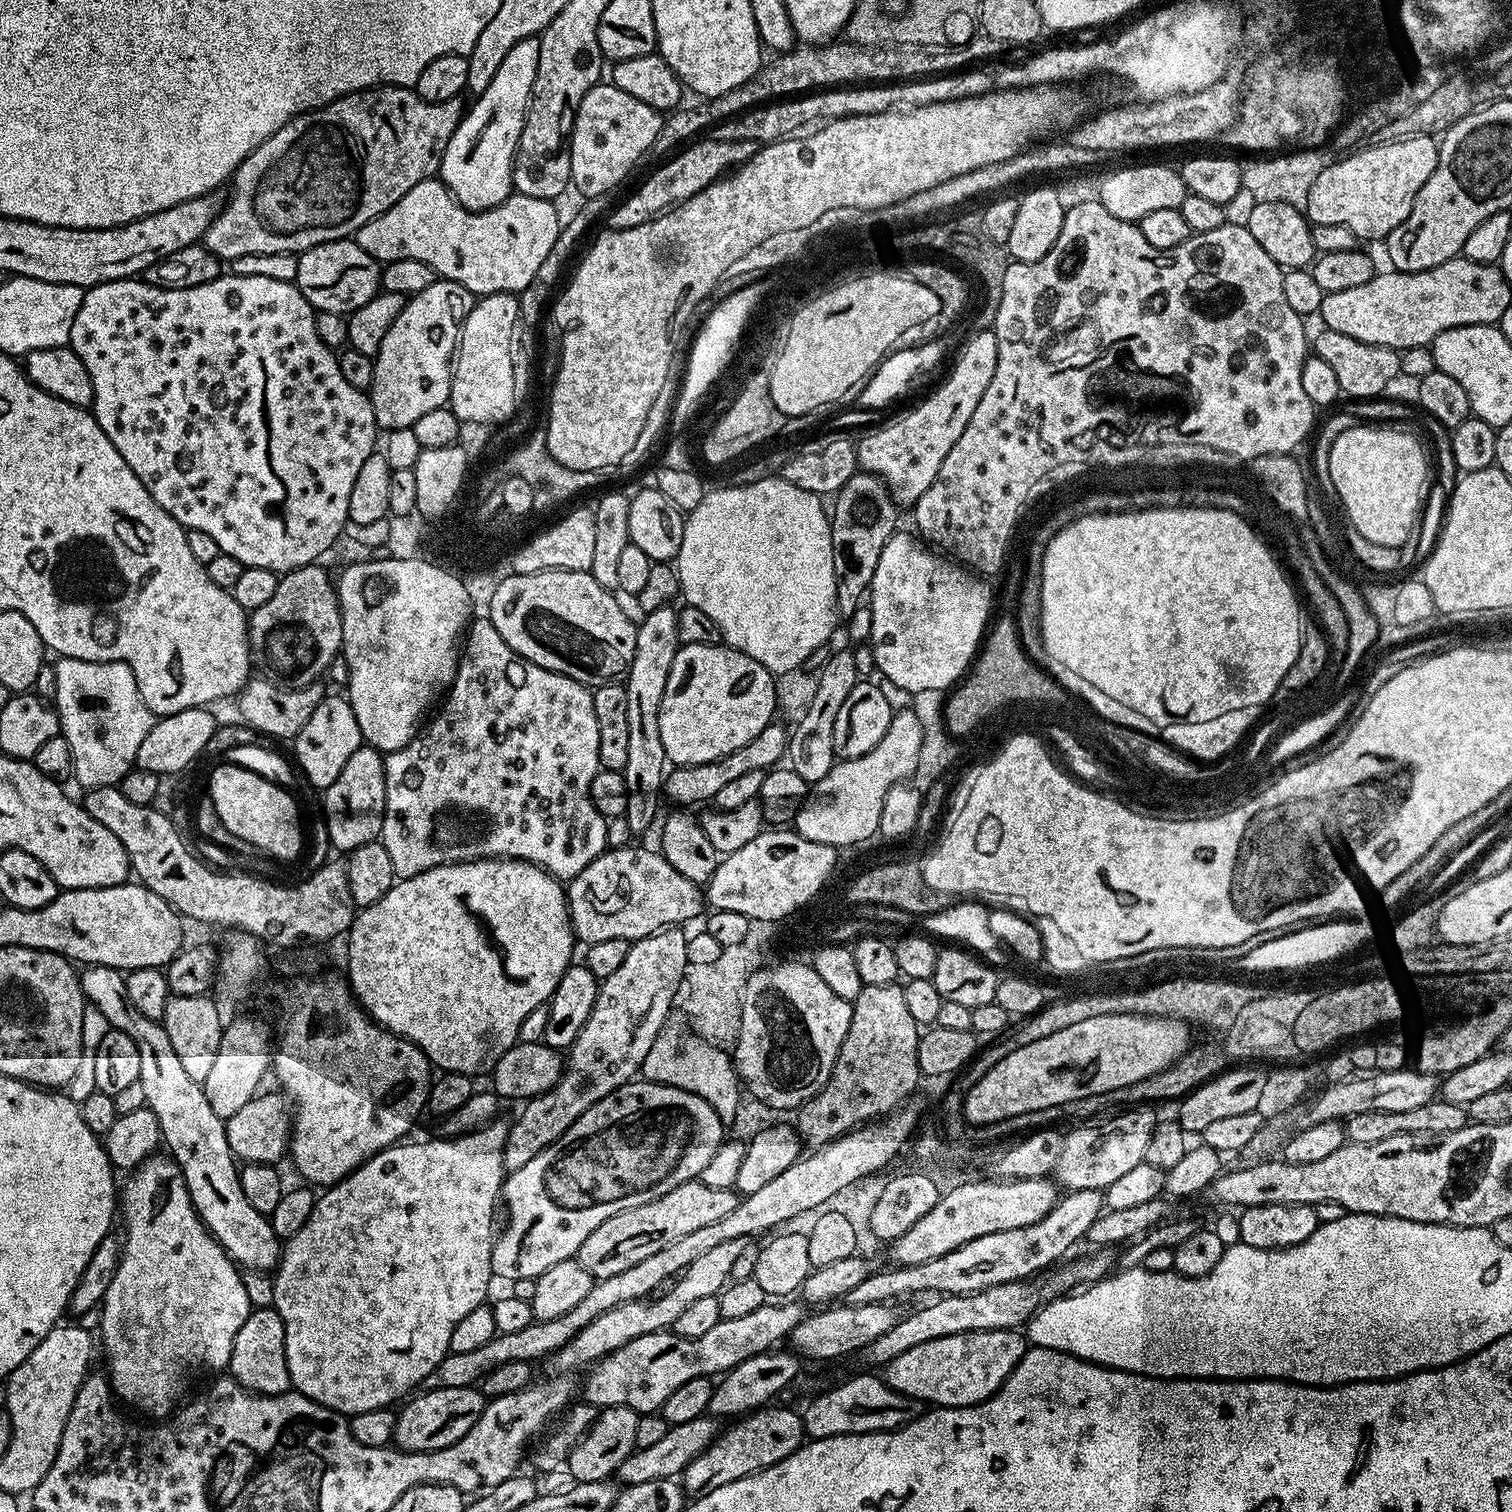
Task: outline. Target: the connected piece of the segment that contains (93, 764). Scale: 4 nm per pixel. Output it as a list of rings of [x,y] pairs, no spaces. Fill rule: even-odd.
[[[62,656],[55,661],[54,667],[56,669],[54,709],[60,716],[60,731],[66,742],[70,742],[75,783],[80,783],[81,789],[84,790],[119,785],[123,776],[134,767],[138,746],[142,746],[146,734],[150,734],[154,723],[152,711],[146,706],[146,702],[142,702],[138,682],[134,682],[130,666],[122,662],[86,662]]]

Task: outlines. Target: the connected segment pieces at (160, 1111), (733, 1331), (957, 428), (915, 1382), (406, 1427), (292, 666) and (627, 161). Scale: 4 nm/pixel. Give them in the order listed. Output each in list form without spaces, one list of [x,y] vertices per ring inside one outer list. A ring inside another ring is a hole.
[[[93,964],[85,967],[79,977],[85,1001],[102,1010],[109,1029],[124,1032],[138,1046],[138,1058],[142,1061],[139,1080],[146,1093],[146,1106],[158,1118],[163,1147],[180,1167],[180,1177],[200,1221],[241,1269],[271,1273],[280,1263],[282,1240],[272,1229],[269,1217],[254,1210],[246,1194],[242,1194],[240,1168],[226,1142],[224,1121],[214,1114],[210,1102],[206,1102],[202,1085],[186,1075],[163,1023],[146,1018],[130,1002],[120,969]]]
[[[766,1302],[762,1306],[758,1306],[758,1310],[753,1310],[742,1318],[720,1319],[707,1334],[702,1334],[702,1338],[693,1340],[677,1336],[671,1330],[642,1334],[638,1338],[626,1342],[626,1346],[614,1350],[609,1356],[603,1356],[601,1360],[591,1365],[590,1371],[587,1373],[587,1375],[589,1374],[588,1381],[585,1384],[583,1381],[582,1384],[583,1399],[600,1410],[614,1406],[626,1406],[641,1414],[659,1413],[666,1398],[669,1398],[674,1390],[685,1385],[690,1379],[699,1376],[712,1378],[717,1374],[726,1373],[734,1366],[738,1366],[738,1362],[759,1352],[775,1349],[779,1345],[776,1344],[779,1340],[784,1339],[785,1341],[791,1335],[794,1326],[798,1326],[798,1322],[802,1322],[806,1315],[803,1303],[800,1303],[801,1305],[786,1303],[790,1302]]]
[[[976,330],[976,333],[964,344],[964,353],[956,360],[952,373],[944,380],[944,385],[937,392],[932,392],[917,408],[909,410],[905,416],[892,420],[889,424],[880,424],[872,428],[861,440],[855,441],[856,463],[870,475],[879,476],[888,488],[895,505],[915,505],[930,482],[938,478],[938,470],[950,446],[958,442],[978,398],[986,394],[990,378],[994,378],[994,366],[998,362],[998,342],[992,330]]]
[[[995,1328],[989,1332],[950,1334],[946,1338],[934,1338],[930,1342],[922,1342],[922,1346],[910,1346],[906,1354],[898,1354],[898,1358],[883,1365],[882,1379],[898,1394],[919,1400],[928,1406],[969,1408],[989,1400],[1003,1386],[1006,1378],[1024,1357],[1025,1351],[1025,1337],[1016,1330]]]
[[[476,1386],[421,1391],[416,1395],[407,1401],[409,1404],[404,1409],[396,1412],[396,1428],[392,1431],[392,1439],[395,1447],[402,1452],[433,1452],[454,1446],[454,1442],[461,1440],[472,1429],[474,1422],[482,1418],[486,1403],[484,1393]]]
[[[319,563],[307,564],[293,572],[283,573],[274,595],[248,617],[248,649],[252,651],[253,661],[259,667],[261,664],[273,681],[281,680],[289,689],[305,688],[308,684],[317,683],[327,673],[334,658],[342,652],[344,635],[340,600],[336,597],[335,583],[331,579],[328,581],[327,570],[320,567]]]
[[[610,82],[596,84],[582,98],[582,102],[576,111],[576,121],[572,127],[572,134],[568,149],[570,150],[570,170],[572,171],[571,187],[577,188],[584,198],[596,198],[592,196],[604,196],[612,192],[632,172],[632,167],[647,154],[653,151],[658,130],[662,123],[661,113],[656,112],[646,102],[638,102],[638,98],[626,94],[626,90],[618,90]]]

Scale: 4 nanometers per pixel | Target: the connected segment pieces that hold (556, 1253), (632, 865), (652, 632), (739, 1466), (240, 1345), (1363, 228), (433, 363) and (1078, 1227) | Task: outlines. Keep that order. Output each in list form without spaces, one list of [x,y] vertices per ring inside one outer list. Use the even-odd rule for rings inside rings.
[[[633,1078],[618,1090],[606,1094],[606,1098],[594,1102],[594,1106],[590,1106],[590,1110],[586,1110],[586,1114],[582,1114],[582,1118],[578,1118],[578,1122],[574,1122],[574,1126],[570,1126],[570,1130],[566,1130],[566,1134],[562,1134],[562,1138],[558,1138],[553,1144],[546,1146],[538,1154],[538,1158],[530,1158],[530,1162],[526,1162],[526,1166],[522,1166],[522,1170],[514,1170],[505,1175],[502,1200],[503,1203],[504,1200],[508,1203],[508,1221],[505,1222],[501,1232],[499,1229],[492,1246],[493,1277],[500,1279],[501,1276],[505,1282],[535,1280],[537,1276],[550,1270],[550,1266],[558,1266],[558,1262],[573,1259],[579,1253],[582,1242],[586,1242],[586,1238],[590,1238],[590,1234],[594,1234],[594,1230],[598,1230],[598,1226],[602,1226],[602,1222],[606,1222],[606,1218],[614,1218],[614,1214],[627,1208],[654,1202],[654,1198],[662,1198],[662,1194],[670,1194],[670,1190],[674,1190],[674,1186],[682,1186],[686,1182],[700,1177],[702,1169],[706,1167],[706,1162],[710,1162],[710,1158],[714,1156],[714,1150],[718,1150],[718,1146],[723,1144],[726,1139],[724,1128],[726,1128],[725,1121],[721,1120],[720,1115],[714,1110],[714,1106],[710,1106],[710,1102],[706,1102],[698,1094],[675,1088],[669,1084],[656,1084],[652,1080]]]
[[[637,846],[608,848],[598,858],[594,858],[594,862],[590,862],[590,866],[586,866],[586,870],[582,870],[578,875],[571,877],[571,879],[567,881],[568,918],[572,922],[573,937],[575,937],[579,943],[581,940],[581,945],[587,946],[594,942],[607,942],[610,938],[622,938],[629,942],[635,942],[666,928],[684,926],[687,920],[692,920],[700,911],[702,911],[701,913],[705,911],[706,896],[702,891],[701,885],[690,882],[690,878],[682,878],[682,874],[678,874],[678,870],[674,870],[674,866],[670,866],[670,862],[666,862],[666,858],[659,851],[653,850],[653,852],[651,852],[648,848],[636,847]]]
[[[669,606],[647,613],[644,621],[639,621],[636,629],[636,645],[634,646],[634,662],[630,666],[624,689],[626,690],[626,726],[630,730],[630,738],[626,741],[626,766],[624,781],[626,782],[626,810],[624,817],[634,834],[644,832],[656,820],[656,811],[660,808],[666,775],[668,755],[662,746],[662,733],[658,730],[658,714],[662,706],[662,694],[666,694],[666,678],[670,678],[670,666],[674,666],[674,654],[680,647],[678,638],[677,609]]]
[[[776,1407],[757,1408],[729,1423],[732,1425],[725,1432],[723,1429],[716,1441],[684,1468],[682,1487],[685,1493],[703,1494],[718,1486],[726,1486],[726,1482],[734,1482],[738,1478],[761,1472],[763,1468],[774,1466],[794,1454],[794,1450],[798,1450],[806,1440],[801,1413],[797,1409],[795,1412],[792,1408]]]
[[[275,1307],[257,1308],[242,1322],[242,1330],[238,1330],[238,1338],[234,1338],[227,1371],[247,1392],[258,1396],[279,1396],[289,1391],[292,1379],[284,1353],[284,1323]]]
[[[1409,136],[1402,140],[1393,140],[1391,144],[1367,147],[1353,151],[1345,160],[1337,159],[1326,170],[1322,170],[1322,174],[1318,174],[1314,186],[1310,186],[1306,216],[1312,224],[1346,226],[1346,230],[1356,235],[1357,241],[1380,242],[1390,234],[1390,230],[1394,230],[1394,226],[1406,222],[1406,214],[1410,214],[1418,190],[1422,190],[1430,174],[1434,174],[1440,150],[1437,141],[1430,136]]]
[[[438,278],[430,286],[426,286],[426,290],[411,297],[405,303],[402,314],[394,318],[394,326],[390,326],[386,338],[382,338],[380,353],[374,358],[374,382],[370,389],[374,418],[381,429],[410,428],[418,422],[418,418],[422,418],[422,414],[430,414],[430,410],[438,410],[448,404],[454,353],[458,347],[464,318],[473,303],[474,297],[470,290],[455,284],[453,280]]]
[[[1099,1188],[1069,1191],[1057,1199],[1050,1214],[1046,1214],[1046,1218],[1042,1218],[1030,1226],[1018,1230],[998,1230],[998,1234],[982,1234],[982,1238],[974,1238],[958,1250],[950,1250],[950,1254],[942,1254],[942,1258],[934,1258],[930,1262],[922,1262],[918,1266],[888,1266],[885,1272],[873,1270],[866,1278],[862,1278],[862,1282],[858,1282],[858,1286],[854,1286],[854,1290],[848,1292],[847,1303],[854,1306],[866,1306],[867,1304],[894,1302],[900,1298],[898,1296],[908,1296],[911,1292],[936,1292],[932,1294],[965,1296],[971,1292],[981,1292],[990,1286],[998,1286],[1002,1282],[1027,1280],[1043,1273],[1057,1262],[1063,1261],[1069,1255],[1067,1252],[1079,1240],[1083,1241],[1087,1237],[1090,1226],[1100,1216],[1100,1213],[1105,1211],[1105,1208],[1104,1193]]]

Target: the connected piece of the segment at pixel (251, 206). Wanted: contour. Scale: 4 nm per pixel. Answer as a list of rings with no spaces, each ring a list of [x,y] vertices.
[[[377,86],[366,88],[363,92],[349,92],[346,96],[339,96],[337,100],[327,104],[325,108],[313,108],[310,112],[296,116],[290,122],[286,122],[286,126],[282,126],[277,132],[270,134],[270,138],[266,138],[266,142],[257,146],[236,167],[230,177],[232,200],[225,199],[223,201],[219,216],[214,218],[214,222],[206,230],[202,241],[204,247],[210,249],[222,262],[231,262],[243,256],[252,256],[255,252],[258,254],[278,254],[279,252],[299,254],[331,240],[343,240],[351,237],[359,228],[366,226],[366,222],[370,222],[374,217],[390,210],[390,206],[394,206],[394,202],[398,202],[398,198],[402,198],[402,194],[414,190],[414,186],[418,186],[418,182],[433,179],[439,173],[446,146],[466,111],[466,104],[463,104],[462,101],[460,96],[455,96],[450,98],[450,102],[426,102],[421,100],[420,95],[412,88]]]

